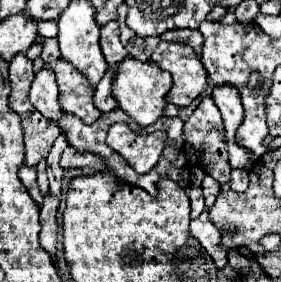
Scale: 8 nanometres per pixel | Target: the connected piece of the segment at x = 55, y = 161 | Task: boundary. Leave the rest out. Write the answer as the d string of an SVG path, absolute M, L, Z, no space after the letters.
M61 133L47 157L47 177L49 177L49 191L53 191L57 197L61 195L61 179L63 179L63 169L59 167L59 159L63 149L69 143L65 143L65 133Z

